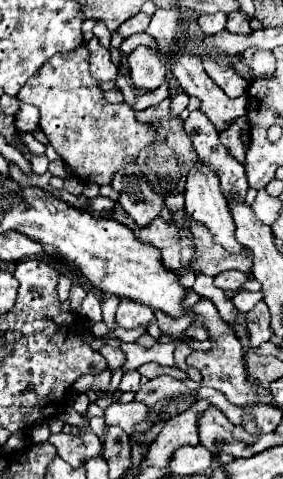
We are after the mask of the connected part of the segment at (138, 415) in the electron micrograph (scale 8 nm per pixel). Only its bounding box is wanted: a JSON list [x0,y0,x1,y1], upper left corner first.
[103,400,149,434]

